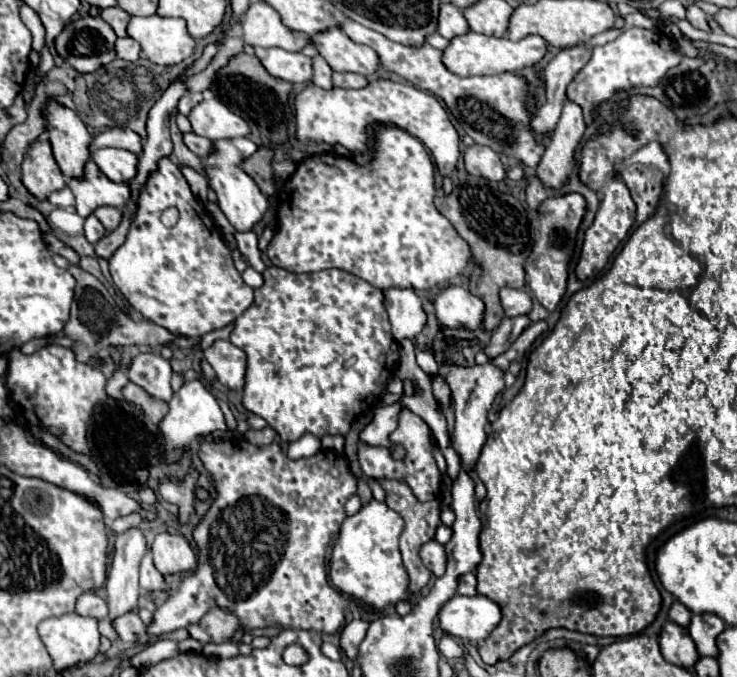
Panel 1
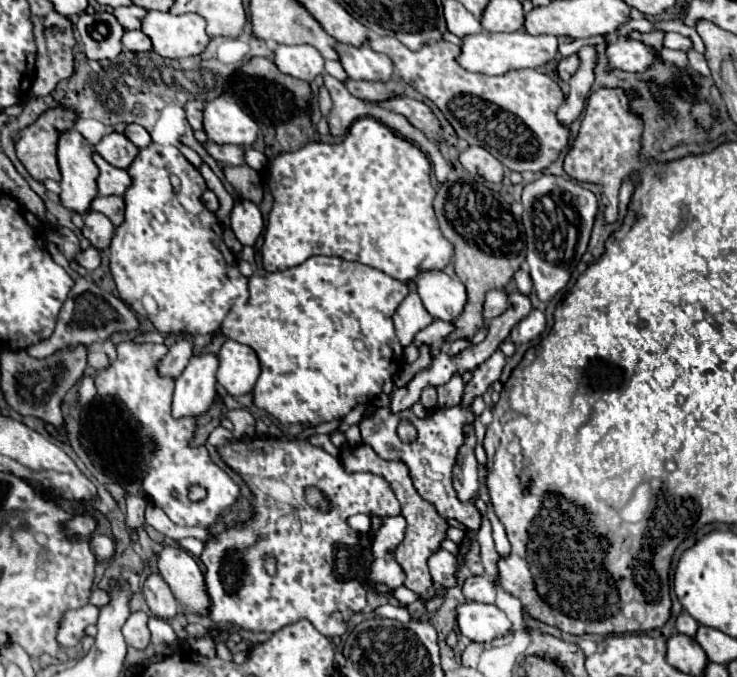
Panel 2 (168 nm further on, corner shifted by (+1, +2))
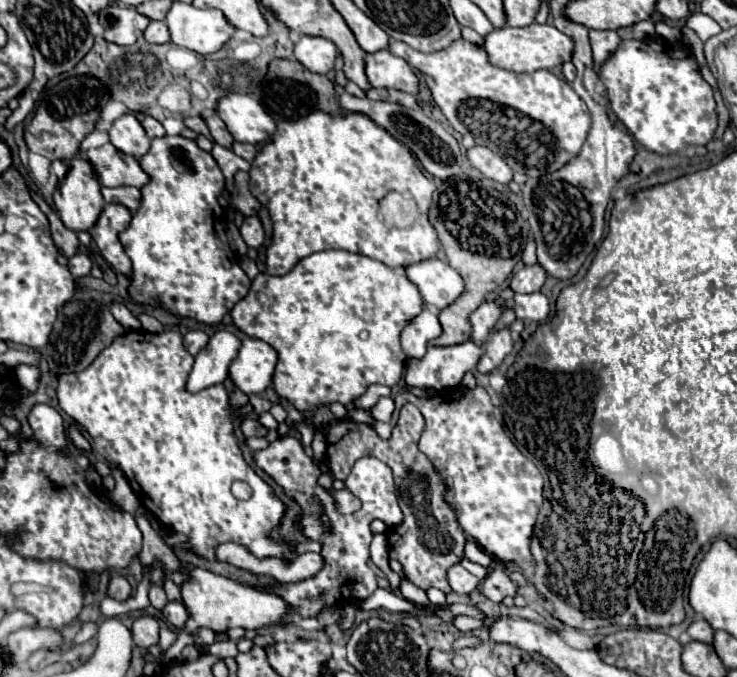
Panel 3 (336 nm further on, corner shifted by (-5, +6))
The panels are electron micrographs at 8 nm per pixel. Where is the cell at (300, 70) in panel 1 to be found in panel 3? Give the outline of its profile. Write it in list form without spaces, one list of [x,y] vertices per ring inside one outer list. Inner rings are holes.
[[[304,35],[294,43],[294,57],[312,73],[328,73],[334,67],[336,55],[336,47],[328,39]]]

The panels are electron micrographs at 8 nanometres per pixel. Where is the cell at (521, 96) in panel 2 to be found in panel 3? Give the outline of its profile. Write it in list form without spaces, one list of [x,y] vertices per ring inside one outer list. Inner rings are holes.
[[[390,39],[388,51],[424,75],[436,105],[458,133],[470,133],[476,145],[504,155],[502,159],[512,171],[526,173],[528,177],[558,171],[570,157],[578,155],[586,141],[592,125],[590,111],[574,89],[552,71],[514,73],[492,67],[484,49],[464,39],[434,53],[422,53],[402,41]]]

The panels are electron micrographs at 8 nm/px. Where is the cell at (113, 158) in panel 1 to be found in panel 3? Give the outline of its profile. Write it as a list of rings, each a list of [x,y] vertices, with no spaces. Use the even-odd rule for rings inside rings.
[[[126,113],[118,121],[112,123],[110,143],[120,153],[132,155],[136,159],[140,159],[148,151],[148,147],[150,147],[150,139],[146,137],[140,121],[132,113]]]

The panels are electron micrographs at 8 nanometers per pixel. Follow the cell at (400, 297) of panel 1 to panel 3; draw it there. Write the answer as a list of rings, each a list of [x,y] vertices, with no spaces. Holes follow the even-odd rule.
[[[428,305],[422,307],[422,311],[402,329],[402,349],[410,357],[422,357],[426,351],[428,341],[436,339],[442,333],[438,315],[428,309]]]

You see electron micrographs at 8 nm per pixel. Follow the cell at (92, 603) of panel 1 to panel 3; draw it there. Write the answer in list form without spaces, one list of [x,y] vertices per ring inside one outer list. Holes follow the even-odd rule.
[[[112,577],[108,583],[108,597],[116,599],[116,601],[124,601],[130,595],[130,583],[126,581],[126,577]]]

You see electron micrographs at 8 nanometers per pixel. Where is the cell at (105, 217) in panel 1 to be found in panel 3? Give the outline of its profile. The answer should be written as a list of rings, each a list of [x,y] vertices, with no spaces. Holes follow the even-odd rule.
[[[104,187],[102,189],[102,195],[104,195],[104,201],[106,203],[118,203],[118,205],[124,205],[128,207],[132,213],[138,209],[140,205],[140,189],[136,187]]]

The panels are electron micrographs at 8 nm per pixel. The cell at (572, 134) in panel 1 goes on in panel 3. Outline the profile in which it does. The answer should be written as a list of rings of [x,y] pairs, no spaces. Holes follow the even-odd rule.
[[[596,29],[590,31],[590,45],[592,45],[592,59],[596,73],[600,73],[600,67],[616,51],[618,43],[620,37],[616,31],[596,31]]]

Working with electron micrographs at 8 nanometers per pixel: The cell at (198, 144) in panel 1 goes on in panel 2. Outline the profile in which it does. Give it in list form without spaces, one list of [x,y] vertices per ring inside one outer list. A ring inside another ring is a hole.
[[[208,141],[206,143],[206,151],[222,165],[244,165],[244,147],[238,145],[218,145]]]

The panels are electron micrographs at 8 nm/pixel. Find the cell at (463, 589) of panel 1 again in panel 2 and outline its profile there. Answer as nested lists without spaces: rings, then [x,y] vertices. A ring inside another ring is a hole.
[[[470,577],[464,581],[462,591],[466,599],[478,601],[478,603],[494,603],[496,599],[496,587],[486,577]]]

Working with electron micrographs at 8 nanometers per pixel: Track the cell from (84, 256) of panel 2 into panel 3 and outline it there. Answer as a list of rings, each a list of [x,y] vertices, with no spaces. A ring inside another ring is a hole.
[[[76,253],[74,257],[70,257],[68,261],[68,269],[70,273],[78,279],[78,277],[84,277],[90,273],[92,269],[92,259],[86,255],[86,253]]]

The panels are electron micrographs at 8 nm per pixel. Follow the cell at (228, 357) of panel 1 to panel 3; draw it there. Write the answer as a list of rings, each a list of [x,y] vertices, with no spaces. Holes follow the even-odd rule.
[[[246,337],[242,339],[236,359],[230,363],[228,377],[246,395],[262,393],[272,383],[276,361],[278,355],[268,343]]]

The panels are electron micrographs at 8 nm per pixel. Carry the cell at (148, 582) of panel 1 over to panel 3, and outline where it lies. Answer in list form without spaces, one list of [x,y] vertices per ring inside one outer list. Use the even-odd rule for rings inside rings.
[[[168,601],[166,607],[162,609],[162,615],[164,619],[174,625],[176,629],[182,629],[184,627],[184,621],[186,621],[186,609],[180,601]]]

